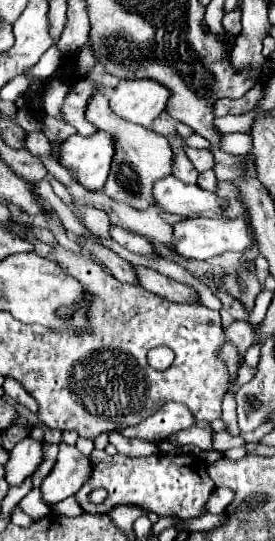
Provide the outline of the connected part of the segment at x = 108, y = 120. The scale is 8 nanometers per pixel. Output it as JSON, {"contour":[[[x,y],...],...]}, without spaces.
{"contour":[[[95,92],[87,104],[85,110],[85,118],[95,124],[97,130],[103,130],[107,134],[113,136],[115,140],[115,156],[113,156],[113,164],[111,164],[111,172],[107,178],[107,184],[103,188],[103,192],[115,200],[121,200],[137,210],[145,210],[147,206],[151,206],[151,184],[155,180],[159,180],[161,176],[169,176],[171,174],[171,160],[173,160],[173,150],[167,142],[165,136],[143,128],[143,126],[135,126],[127,120],[119,120],[119,116],[115,116],[109,108],[109,102],[105,98],[103,92]]]}

